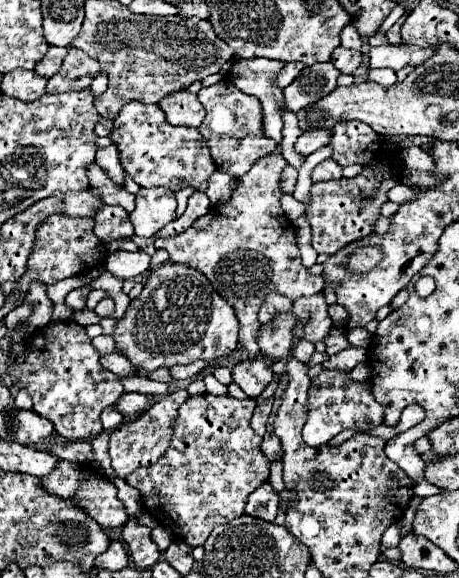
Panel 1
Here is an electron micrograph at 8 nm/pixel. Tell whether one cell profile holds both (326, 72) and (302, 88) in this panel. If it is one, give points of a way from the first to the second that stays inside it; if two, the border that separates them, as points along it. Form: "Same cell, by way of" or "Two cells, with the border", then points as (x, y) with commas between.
Same cell, by way of (317, 84)

